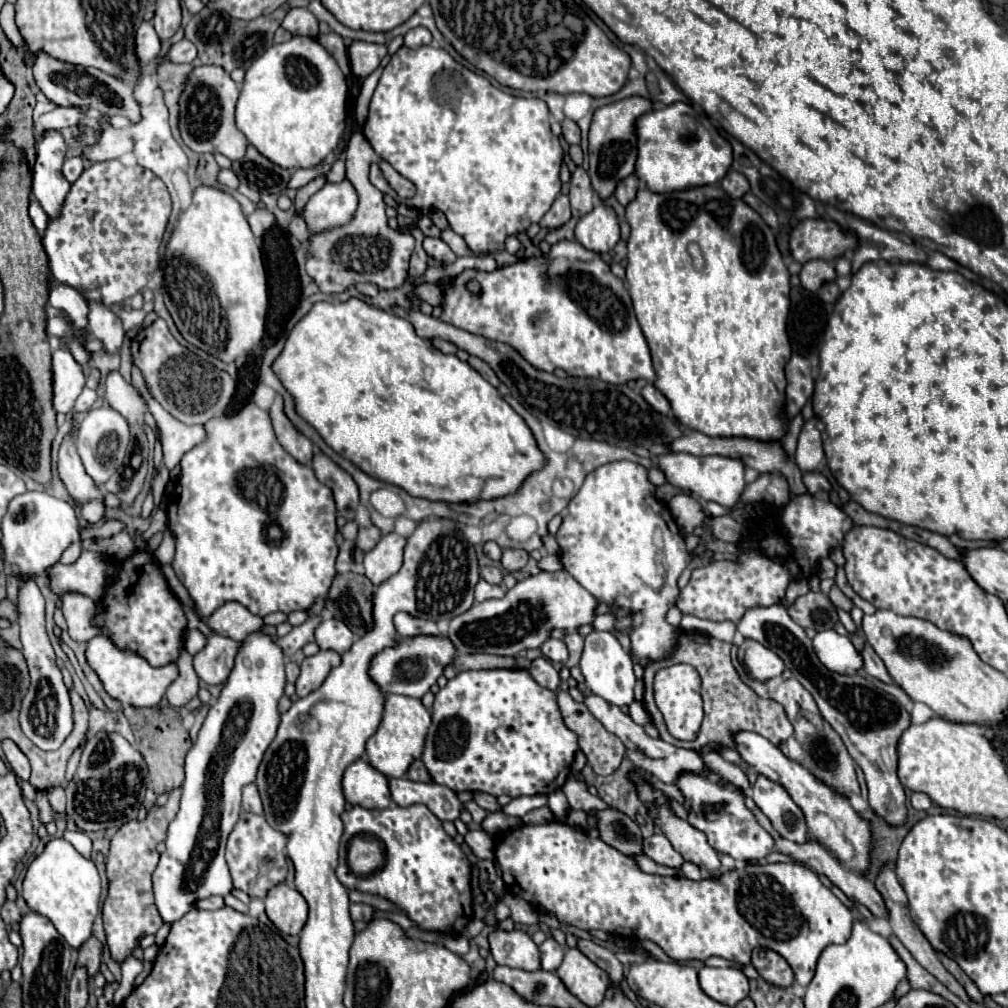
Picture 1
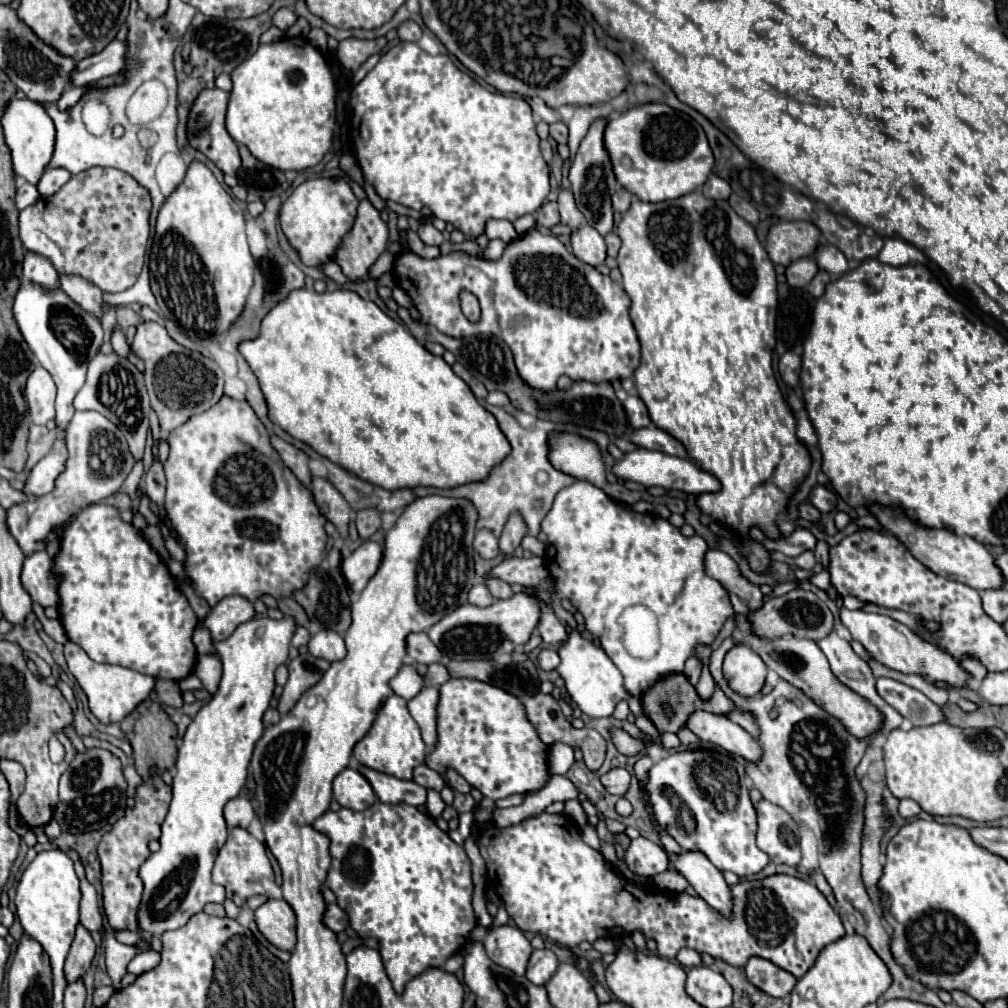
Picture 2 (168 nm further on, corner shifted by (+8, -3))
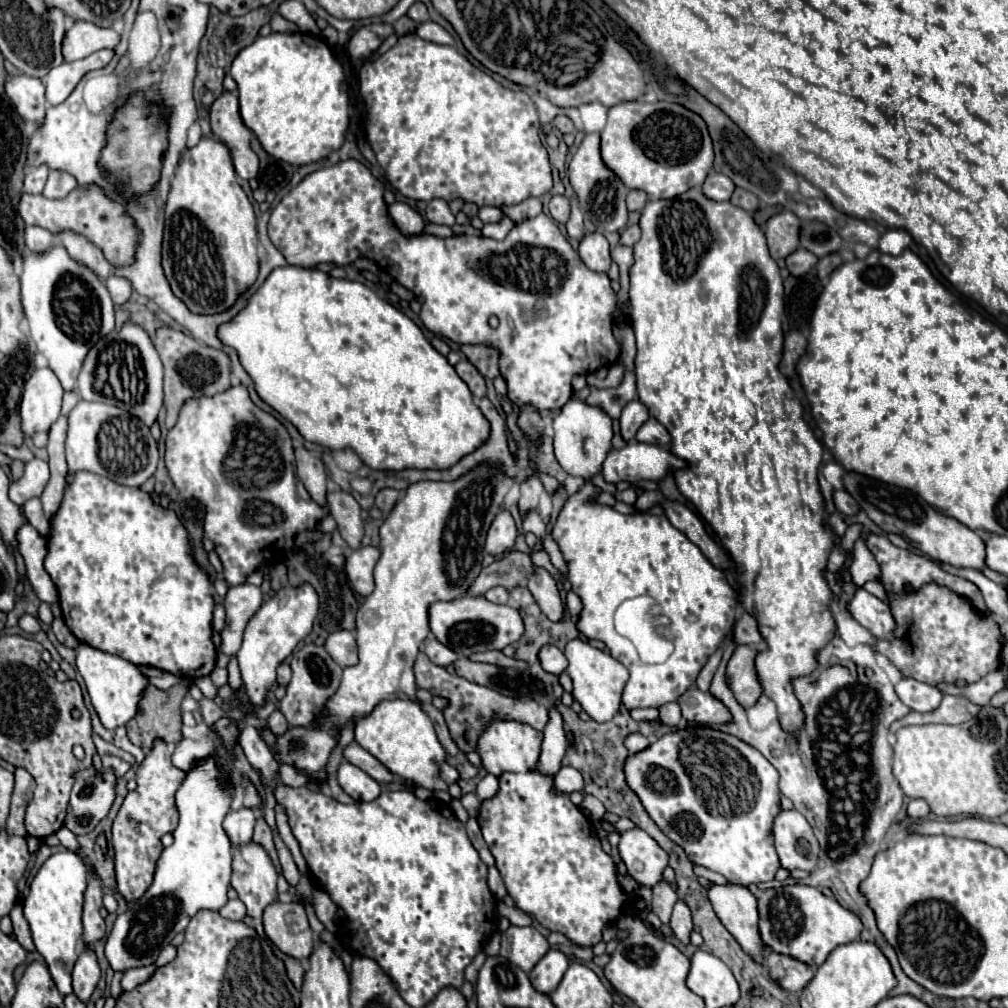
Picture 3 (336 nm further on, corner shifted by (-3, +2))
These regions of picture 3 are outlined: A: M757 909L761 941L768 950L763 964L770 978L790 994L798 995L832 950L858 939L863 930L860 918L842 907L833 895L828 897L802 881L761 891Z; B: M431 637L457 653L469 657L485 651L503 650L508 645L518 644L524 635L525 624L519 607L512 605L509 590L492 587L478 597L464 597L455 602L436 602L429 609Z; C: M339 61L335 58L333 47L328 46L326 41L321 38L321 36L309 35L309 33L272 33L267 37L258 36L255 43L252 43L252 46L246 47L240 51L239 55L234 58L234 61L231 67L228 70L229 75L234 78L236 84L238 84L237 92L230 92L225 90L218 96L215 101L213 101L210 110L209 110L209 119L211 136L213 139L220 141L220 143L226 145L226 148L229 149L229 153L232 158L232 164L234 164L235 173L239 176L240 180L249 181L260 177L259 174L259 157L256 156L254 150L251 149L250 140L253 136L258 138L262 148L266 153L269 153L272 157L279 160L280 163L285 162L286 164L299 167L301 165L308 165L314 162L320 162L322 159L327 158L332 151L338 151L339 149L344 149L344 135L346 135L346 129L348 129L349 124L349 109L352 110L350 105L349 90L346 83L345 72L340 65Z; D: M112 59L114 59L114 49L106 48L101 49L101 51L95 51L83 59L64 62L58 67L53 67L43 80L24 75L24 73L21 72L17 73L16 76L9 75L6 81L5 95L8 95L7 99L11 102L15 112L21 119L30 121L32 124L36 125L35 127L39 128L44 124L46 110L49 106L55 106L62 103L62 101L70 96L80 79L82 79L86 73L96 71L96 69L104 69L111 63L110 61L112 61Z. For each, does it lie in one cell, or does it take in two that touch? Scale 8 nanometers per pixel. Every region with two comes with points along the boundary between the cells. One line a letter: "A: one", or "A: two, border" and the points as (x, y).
A: two, border (768, 951), (770, 949), (791, 956), (815, 969)
B: two, border (484, 597), (492, 602), (510, 603)
C: two, border (237, 93), (239, 115), (243, 124), (253, 135)
D: two, border (43, 80), (46, 104), (48, 106)

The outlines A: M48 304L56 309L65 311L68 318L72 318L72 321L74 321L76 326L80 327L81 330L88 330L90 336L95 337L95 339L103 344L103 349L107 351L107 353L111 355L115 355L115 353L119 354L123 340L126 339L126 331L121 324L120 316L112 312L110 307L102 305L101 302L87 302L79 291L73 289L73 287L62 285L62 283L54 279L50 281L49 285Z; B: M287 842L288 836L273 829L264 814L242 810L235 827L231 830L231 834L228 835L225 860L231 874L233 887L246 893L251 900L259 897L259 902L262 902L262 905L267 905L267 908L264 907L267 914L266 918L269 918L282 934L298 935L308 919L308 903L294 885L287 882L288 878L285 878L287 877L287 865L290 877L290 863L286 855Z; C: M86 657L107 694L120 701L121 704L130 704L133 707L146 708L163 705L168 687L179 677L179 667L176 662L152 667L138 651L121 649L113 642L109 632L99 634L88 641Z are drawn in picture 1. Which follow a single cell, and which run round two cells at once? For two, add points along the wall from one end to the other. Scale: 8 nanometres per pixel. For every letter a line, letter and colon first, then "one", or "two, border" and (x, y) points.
A: two, border (88, 302), (88, 316), (88, 329)
B: two, border (286, 882), (283, 881), (275, 884), (266, 893), (262, 902)
C: one

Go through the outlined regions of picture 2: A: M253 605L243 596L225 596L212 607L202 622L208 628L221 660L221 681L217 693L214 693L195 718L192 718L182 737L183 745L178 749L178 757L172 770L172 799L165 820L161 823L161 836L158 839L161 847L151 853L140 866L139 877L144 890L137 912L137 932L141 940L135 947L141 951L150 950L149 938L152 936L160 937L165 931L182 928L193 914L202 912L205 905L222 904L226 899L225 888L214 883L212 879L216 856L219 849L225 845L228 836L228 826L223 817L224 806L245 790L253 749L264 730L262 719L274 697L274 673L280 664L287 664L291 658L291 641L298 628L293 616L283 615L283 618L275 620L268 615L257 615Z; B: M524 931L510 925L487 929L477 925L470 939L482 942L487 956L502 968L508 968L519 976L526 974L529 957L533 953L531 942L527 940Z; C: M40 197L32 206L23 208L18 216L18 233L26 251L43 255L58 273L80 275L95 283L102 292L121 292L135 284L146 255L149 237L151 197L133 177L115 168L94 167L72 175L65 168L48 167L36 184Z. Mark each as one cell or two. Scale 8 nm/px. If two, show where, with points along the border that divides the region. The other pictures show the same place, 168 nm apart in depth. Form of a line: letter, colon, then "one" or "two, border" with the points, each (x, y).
A: two, border (256, 615), (241, 623), (224, 639), (214, 642)
B: one
C: two, border (71, 174), (69, 179), (58, 190), (48, 196), (40, 197)

